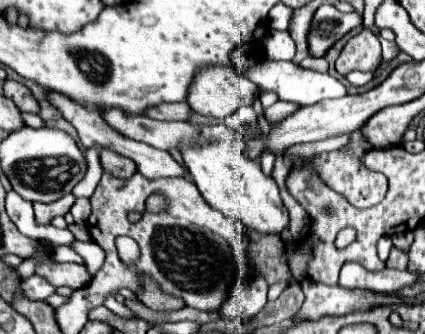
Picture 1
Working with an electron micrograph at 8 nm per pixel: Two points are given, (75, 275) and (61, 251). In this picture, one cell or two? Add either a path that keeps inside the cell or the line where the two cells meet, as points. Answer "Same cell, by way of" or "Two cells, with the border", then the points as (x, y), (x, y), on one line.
Two cells, with the border (50, 257), (57, 264), (74, 262), (75, 264), (83, 264), (83, 266), (85, 266)

